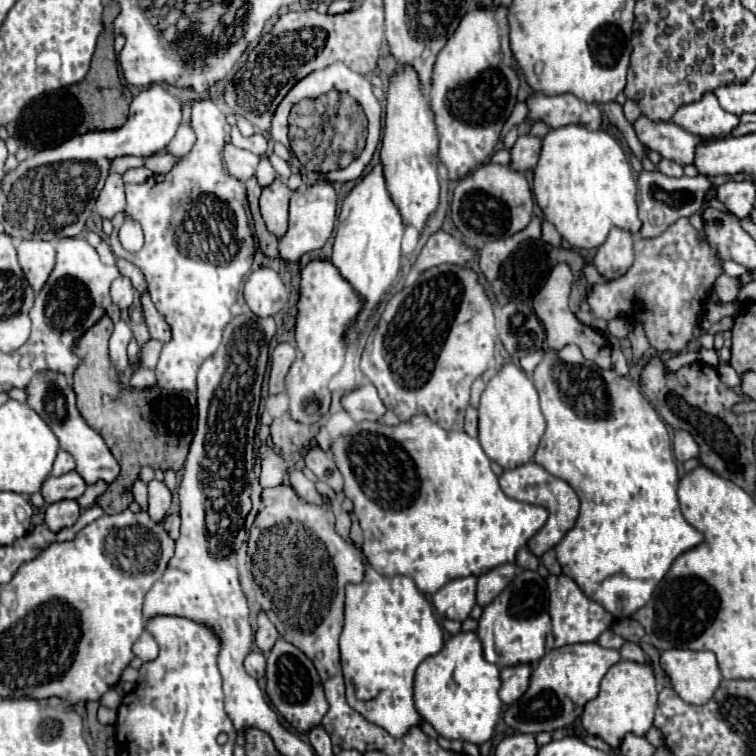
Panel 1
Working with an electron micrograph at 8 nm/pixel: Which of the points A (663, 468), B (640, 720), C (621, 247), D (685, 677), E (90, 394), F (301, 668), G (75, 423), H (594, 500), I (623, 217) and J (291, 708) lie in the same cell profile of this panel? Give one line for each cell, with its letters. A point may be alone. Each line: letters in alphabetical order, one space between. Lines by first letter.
A H
B
C
D
E
F J
G
I

